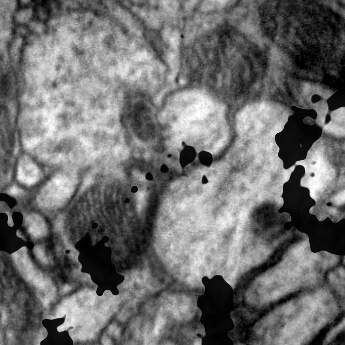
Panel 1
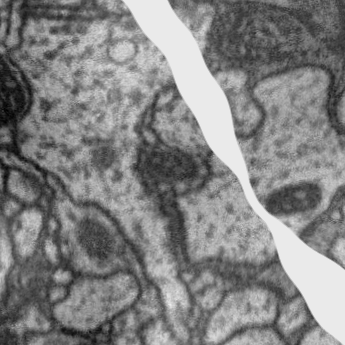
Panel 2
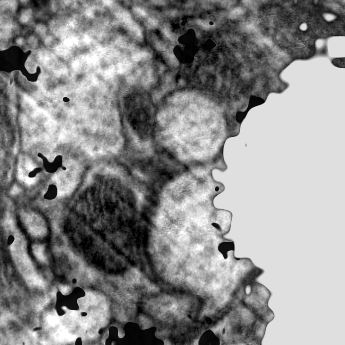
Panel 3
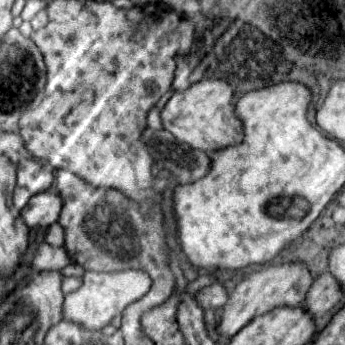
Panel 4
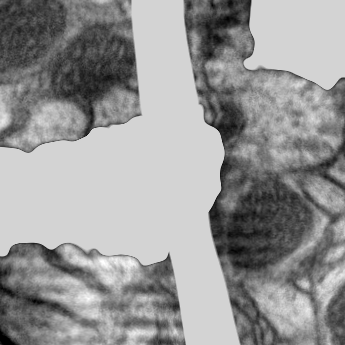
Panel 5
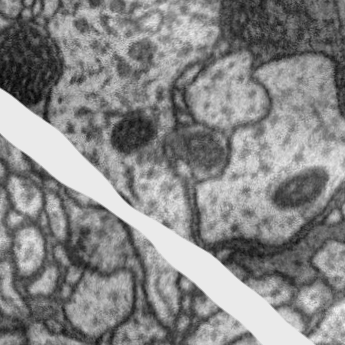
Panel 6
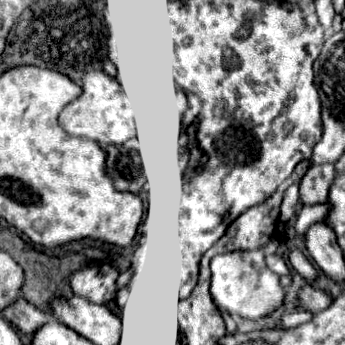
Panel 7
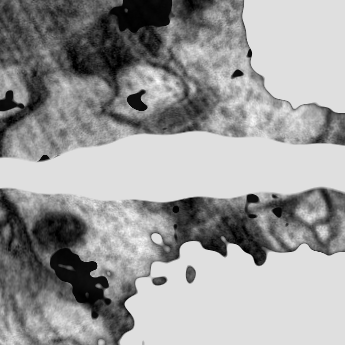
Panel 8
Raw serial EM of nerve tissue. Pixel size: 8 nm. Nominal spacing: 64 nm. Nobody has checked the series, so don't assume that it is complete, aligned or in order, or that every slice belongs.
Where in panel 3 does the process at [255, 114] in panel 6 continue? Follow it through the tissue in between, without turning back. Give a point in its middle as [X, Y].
[191, 128]

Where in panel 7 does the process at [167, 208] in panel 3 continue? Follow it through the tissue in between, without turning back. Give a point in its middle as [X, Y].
[43, 181]

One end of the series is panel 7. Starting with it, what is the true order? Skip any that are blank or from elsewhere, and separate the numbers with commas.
7, 6, 2, 4, 8, 5, 1, 3

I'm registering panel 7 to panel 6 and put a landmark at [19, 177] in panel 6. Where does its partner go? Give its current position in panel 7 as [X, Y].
[329, 161]

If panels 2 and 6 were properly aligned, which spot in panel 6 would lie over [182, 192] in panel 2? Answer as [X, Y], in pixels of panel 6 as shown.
[196, 177]

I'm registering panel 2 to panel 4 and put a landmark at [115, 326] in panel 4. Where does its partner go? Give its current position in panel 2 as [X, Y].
[102, 335]

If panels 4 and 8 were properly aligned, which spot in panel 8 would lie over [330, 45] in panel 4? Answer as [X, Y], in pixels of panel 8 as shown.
[15, 27]

